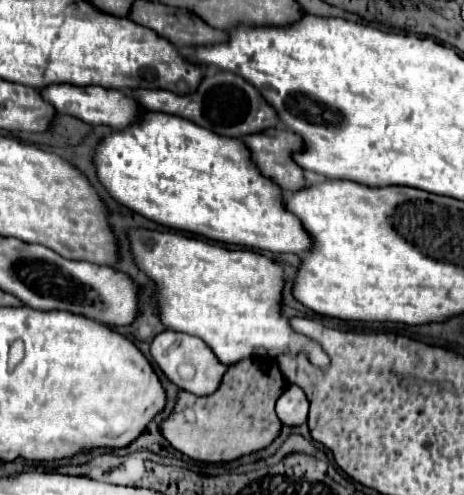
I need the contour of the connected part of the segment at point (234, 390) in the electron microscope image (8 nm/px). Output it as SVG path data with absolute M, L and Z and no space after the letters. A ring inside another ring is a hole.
M245 359L231 365L223 375L221 387L207 397L179 391L173 415L163 421L165 439L181 453L203 463L229 463L243 455L267 449L281 433L281 421L275 415L275 401L287 389L277 361Z

